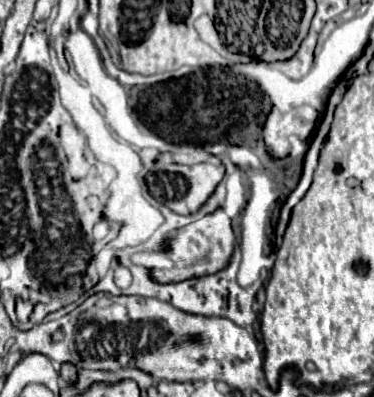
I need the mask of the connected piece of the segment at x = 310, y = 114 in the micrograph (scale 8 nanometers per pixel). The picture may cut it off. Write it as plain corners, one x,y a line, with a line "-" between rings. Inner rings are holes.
293,107
289,113
279,113
271,109
263,125
263,141
273,159
285,159
291,151
289,135
297,135
301,141
307,141
315,129
319,111
313,107

